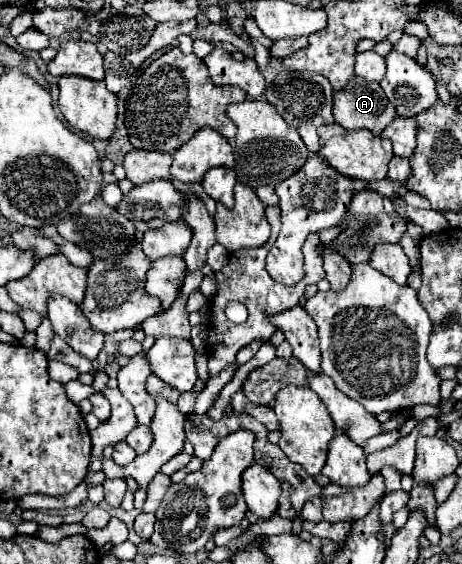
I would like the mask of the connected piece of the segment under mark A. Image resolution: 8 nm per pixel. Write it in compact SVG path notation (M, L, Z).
M354 76L344 90L334 92L334 120L346 130L366 128L378 136L394 118L396 108L394 104L390 104L390 100L386 100L386 94L382 92L382 86L378 82L368 82L360 76Z

